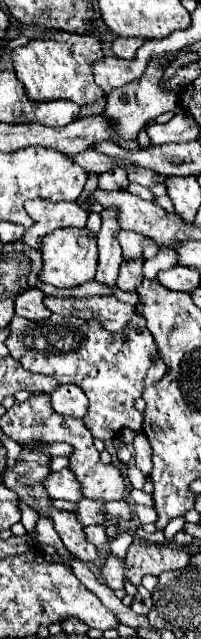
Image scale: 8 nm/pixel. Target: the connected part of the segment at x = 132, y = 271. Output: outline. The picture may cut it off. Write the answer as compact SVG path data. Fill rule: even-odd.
M123 257L115 285L121 291L135 291L139 287L139 281L143 279L143 275L141 275L143 263L145 263L145 259L125 259Z

